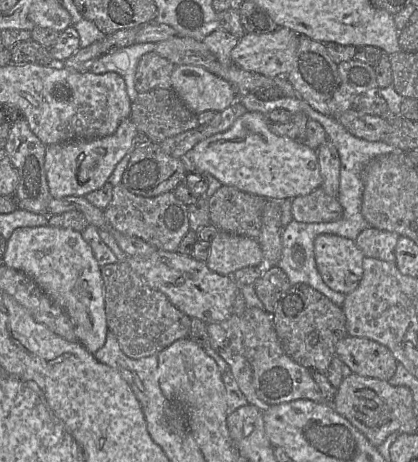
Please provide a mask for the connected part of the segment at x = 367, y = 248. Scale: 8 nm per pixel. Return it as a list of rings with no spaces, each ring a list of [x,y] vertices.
[[[376,228],[364,229],[355,239],[365,257],[395,263],[395,248],[400,235]]]

